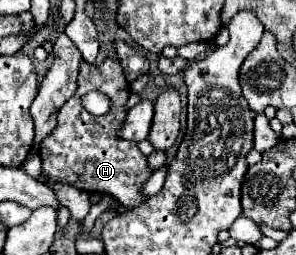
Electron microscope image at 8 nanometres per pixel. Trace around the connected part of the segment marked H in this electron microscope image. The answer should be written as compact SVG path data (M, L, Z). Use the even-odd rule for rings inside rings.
M105 58L101 64L89 64L83 60L79 64L77 92L59 108L57 126L51 132L49 140L45 140L45 144L41 144L39 148L39 156L43 162L43 178L47 182L63 182L85 192L109 194L125 208L137 208L149 198L143 194L143 186L153 174L147 156L139 150L135 142L123 140L119 136L119 130L123 128L127 116L127 86L129 82L125 82L119 58ZM91 90L99 90L109 96L111 108L107 114L93 116L83 108L81 98Z

